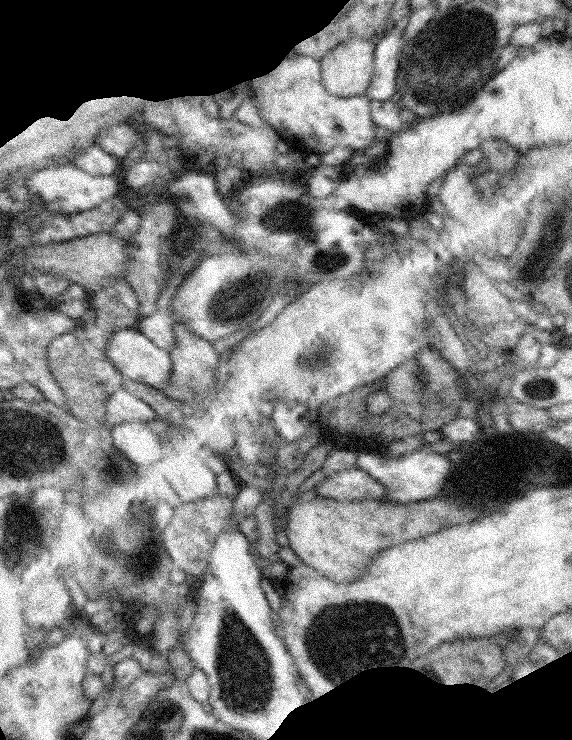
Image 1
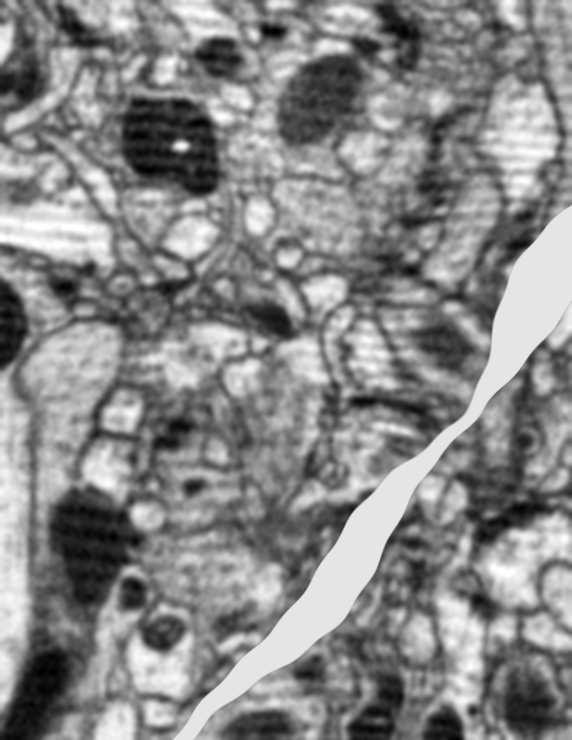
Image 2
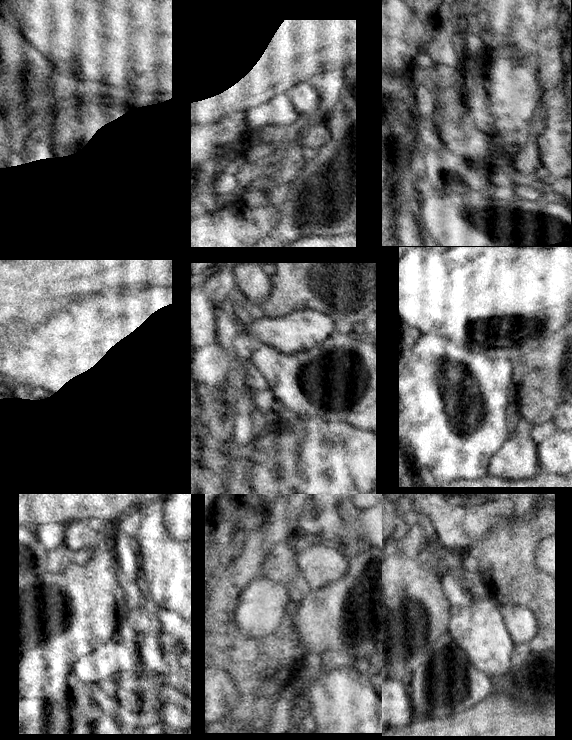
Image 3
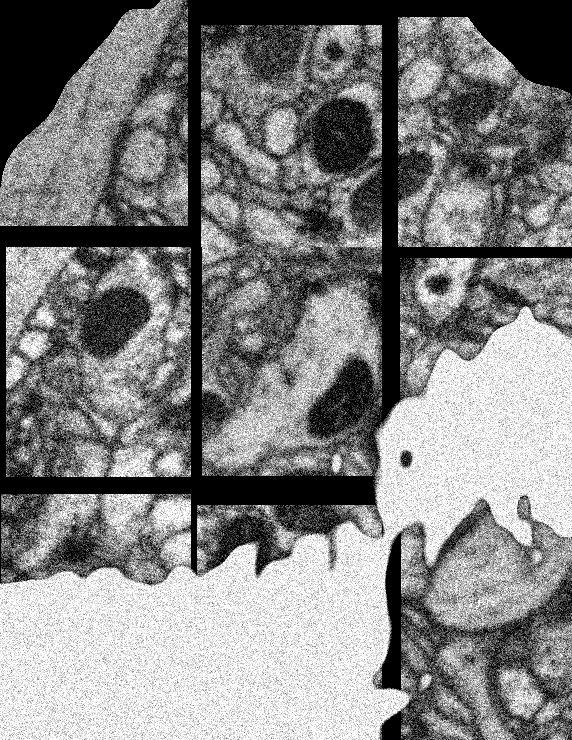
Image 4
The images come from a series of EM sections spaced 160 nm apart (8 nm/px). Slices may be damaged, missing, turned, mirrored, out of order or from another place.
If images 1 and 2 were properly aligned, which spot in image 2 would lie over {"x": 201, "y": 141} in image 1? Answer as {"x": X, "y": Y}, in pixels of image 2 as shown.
{"x": 559, "y": 430}

